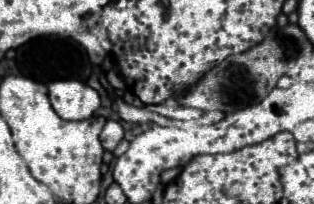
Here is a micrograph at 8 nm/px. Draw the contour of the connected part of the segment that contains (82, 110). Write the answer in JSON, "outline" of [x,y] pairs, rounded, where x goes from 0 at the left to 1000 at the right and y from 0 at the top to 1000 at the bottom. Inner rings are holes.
{"outline":[[[178,392],[153,441],[166,529],[204,588],[274,588],[318,520],[312,451],[255,392]]]}

